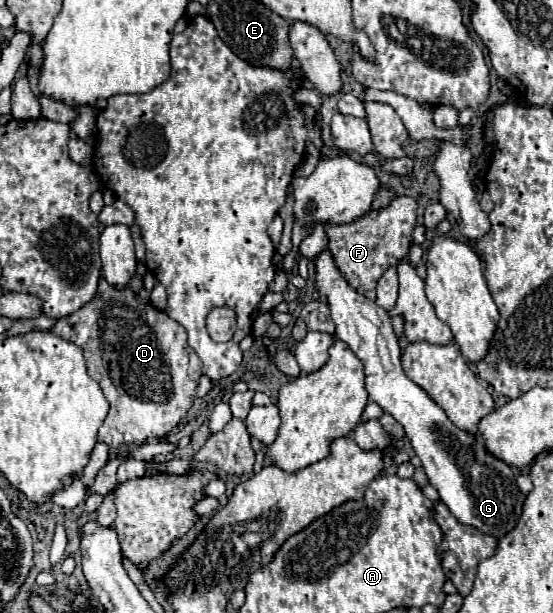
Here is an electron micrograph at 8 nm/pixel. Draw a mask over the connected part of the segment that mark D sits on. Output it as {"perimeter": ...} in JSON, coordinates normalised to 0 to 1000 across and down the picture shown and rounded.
{"perimeter":[[[184,454],[177,467],[177,480],[159,496],[152,496],[141,509],[108,519],[90,535],[90,542],[148,568],[156,584],[156,600],[163,613],[181,626],[199,659],[199,672],[177,705],[181,721],[192,721],[203,731],[213,731],[217,724],[260,721],[268,715],[297,715],[325,692],[325,685],[344,669],[354,649],[358,617],[365,610],[362,584],[340,564],[336,538],[293,506],[282,506],[271,496],[264,496],[239,473],[203,470]]]}

